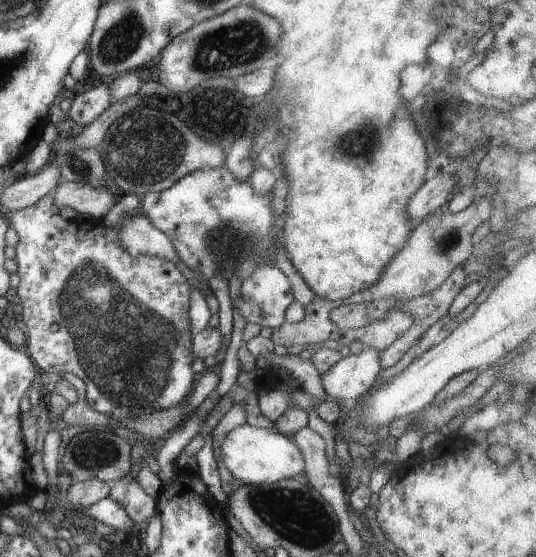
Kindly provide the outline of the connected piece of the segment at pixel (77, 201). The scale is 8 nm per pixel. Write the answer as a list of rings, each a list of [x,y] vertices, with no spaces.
[[[64,181],[55,187],[52,192],[57,211],[61,206],[68,206],[78,213],[100,219],[115,204],[114,194],[104,185],[94,188],[86,183]]]

